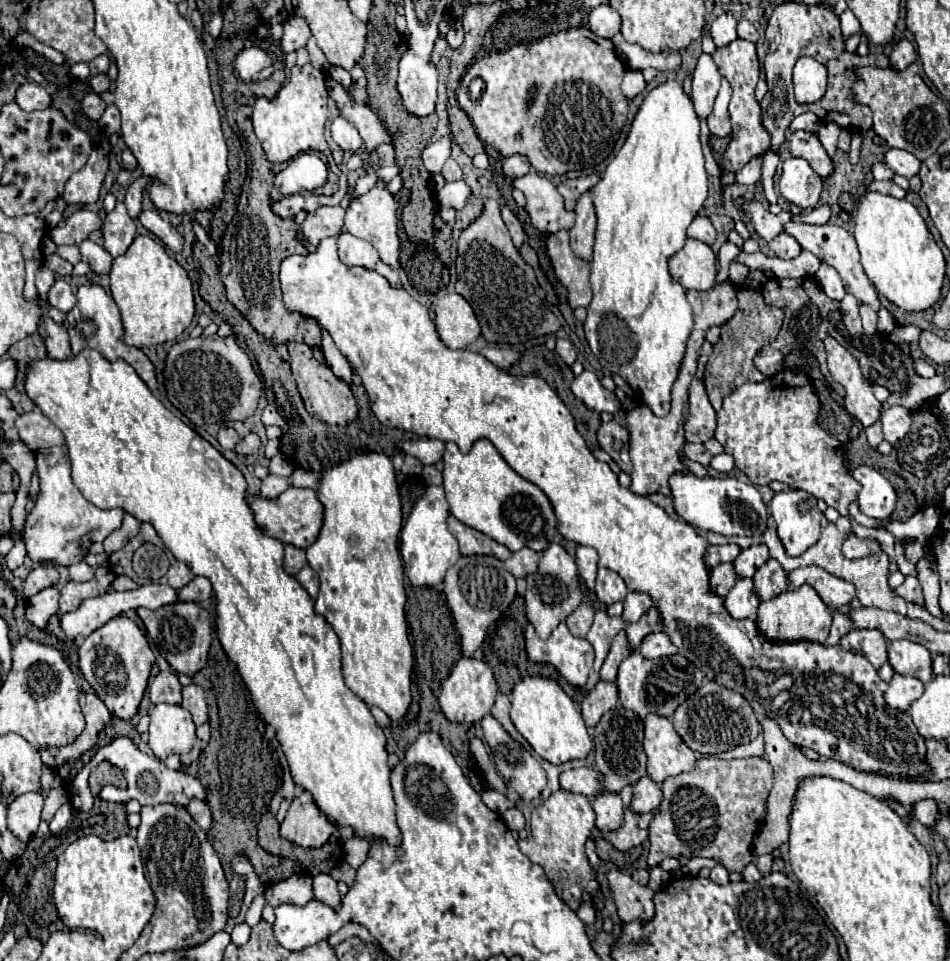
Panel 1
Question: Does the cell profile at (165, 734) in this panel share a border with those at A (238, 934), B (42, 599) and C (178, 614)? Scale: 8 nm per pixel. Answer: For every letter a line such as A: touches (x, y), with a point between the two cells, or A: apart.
A: apart
B: apart
C: apart

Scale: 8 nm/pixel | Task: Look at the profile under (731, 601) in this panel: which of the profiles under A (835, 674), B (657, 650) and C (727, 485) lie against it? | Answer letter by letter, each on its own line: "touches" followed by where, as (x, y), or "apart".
A: touches (731, 615)
B: apart
C: apart

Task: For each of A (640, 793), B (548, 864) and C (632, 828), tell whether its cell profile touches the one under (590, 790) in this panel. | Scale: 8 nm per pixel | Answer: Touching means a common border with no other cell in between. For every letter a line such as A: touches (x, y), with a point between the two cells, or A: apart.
A: apart
B: touches (576, 793)
C: apart

